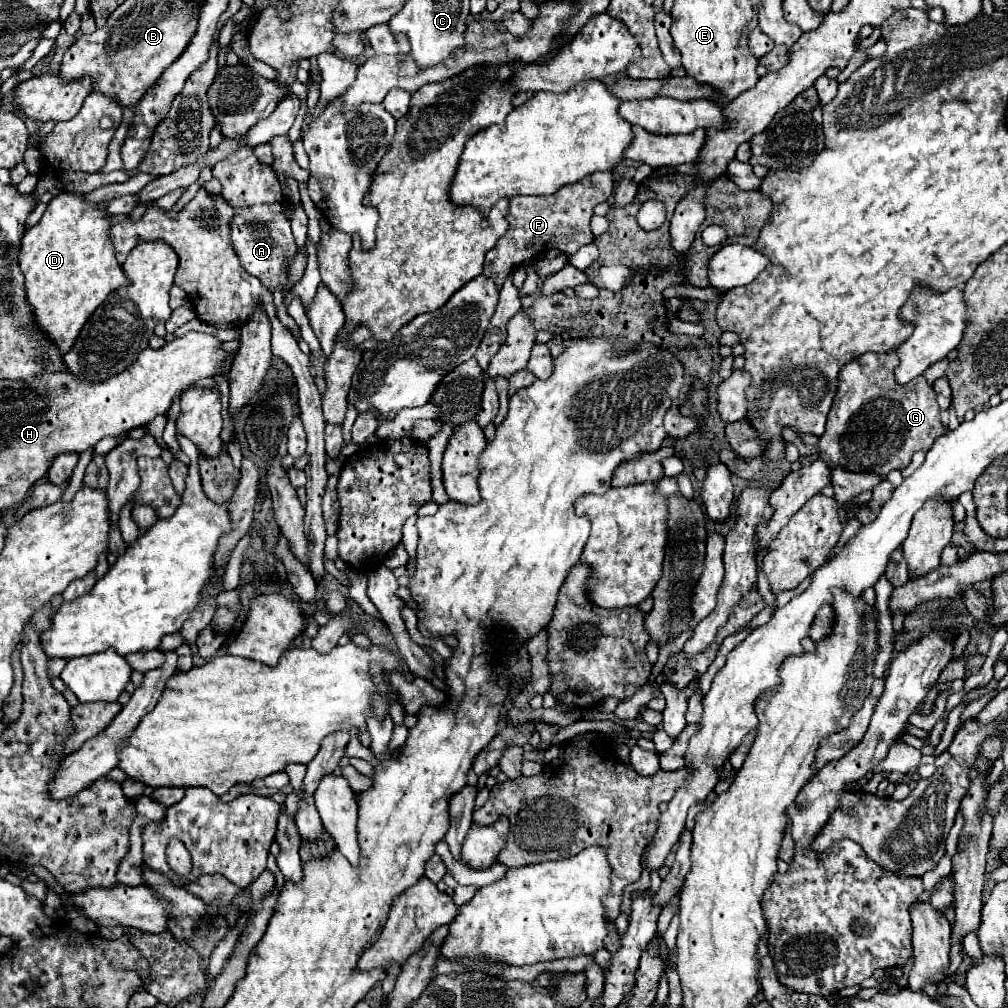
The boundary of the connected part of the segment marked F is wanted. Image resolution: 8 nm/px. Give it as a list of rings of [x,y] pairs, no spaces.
[[[596,172],[588,174],[588,178],[582,178],[580,182],[562,186],[556,194],[548,198],[534,198],[534,196],[516,196],[510,200],[508,206],[508,232],[496,242],[496,246],[486,254],[484,262],[484,276],[492,278],[502,288],[508,274],[528,264],[532,258],[546,250],[558,250],[562,254],[576,254],[582,246],[590,244],[594,240],[594,234],[590,230],[590,218],[594,216],[594,206],[600,202],[606,202],[612,196],[612,172]]]

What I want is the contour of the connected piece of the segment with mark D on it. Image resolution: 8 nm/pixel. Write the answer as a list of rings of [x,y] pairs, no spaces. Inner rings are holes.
[[[62,192],[56,198],[52,198],[42,220],[36,226],[32,226],[22,238],[20,270],[26,282],[26,298],[32,306],[32,312],[36,314],[36,324],[52,338],[52,342],[56,342],[60,356],[64,356],[64,352],[68,352],[74,346],[84,322],[88,322],[88,318],[106,300],[106,296],[116,288],[128,284],[122,268],[116,262],[108,230],[110,216],[104,210],[96,210],[94,204],[84,202],[82,194]]]

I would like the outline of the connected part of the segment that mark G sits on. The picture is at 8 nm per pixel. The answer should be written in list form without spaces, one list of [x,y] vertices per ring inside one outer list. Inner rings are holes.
[[[868,352],[848,362],[840,372],[840,386],[828,414],[826,430],[818,438],[818,456],[832,470],[836,466],[850,472],[886,476],[892,470],[904,470],[912,462],[912,454],[928,450],[938,436],[946,432],[940,422],[936,394],[920,376],[920,382],[896,386],[894,368],[896,352]]]

